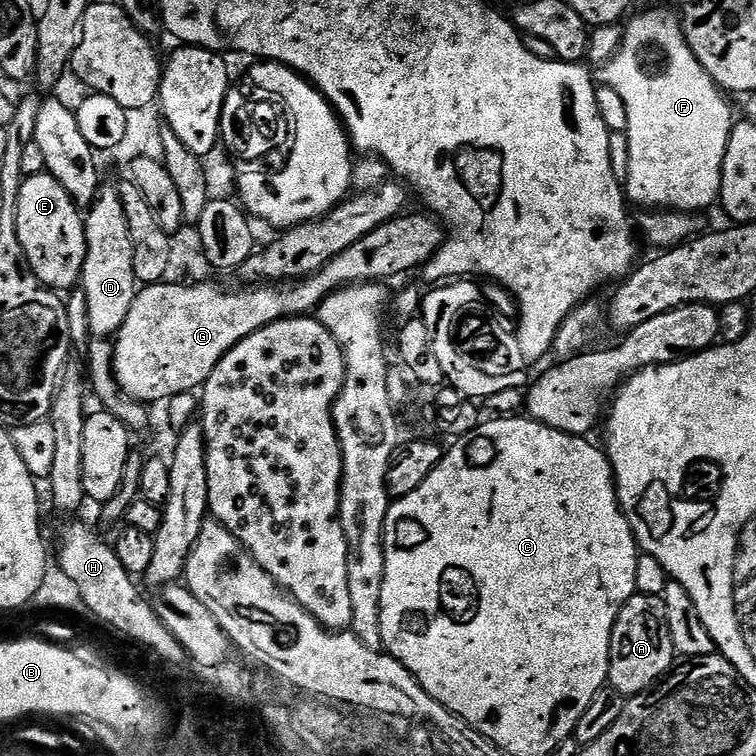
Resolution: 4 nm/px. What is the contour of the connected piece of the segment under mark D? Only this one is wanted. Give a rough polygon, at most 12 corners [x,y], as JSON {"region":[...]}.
{"region":[[119,187],[87,209],[90,331],[112,338],[138,291]]}

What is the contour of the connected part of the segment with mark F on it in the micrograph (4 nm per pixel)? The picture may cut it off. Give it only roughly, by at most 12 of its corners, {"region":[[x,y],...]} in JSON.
{"region":[[679,15],[598,72],[626,102],[633,205],[720,199],[734,117]]}

